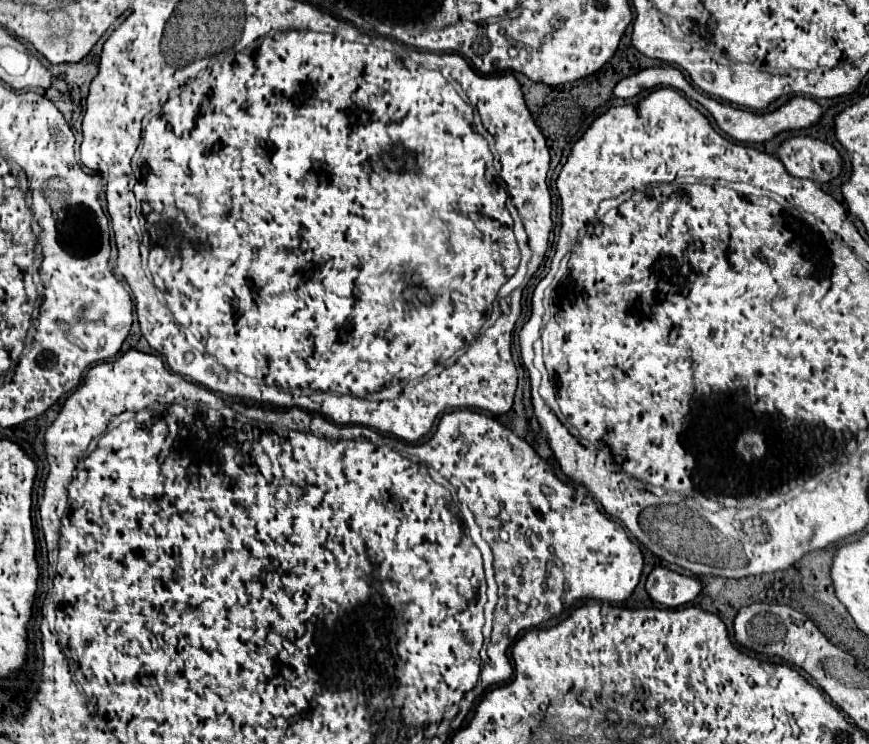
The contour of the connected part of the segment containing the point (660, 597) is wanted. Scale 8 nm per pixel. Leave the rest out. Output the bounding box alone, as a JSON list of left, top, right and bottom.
[646,567,702,607]

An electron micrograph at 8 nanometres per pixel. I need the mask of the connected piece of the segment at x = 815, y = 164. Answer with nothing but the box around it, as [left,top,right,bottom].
[778,135,840,183]

